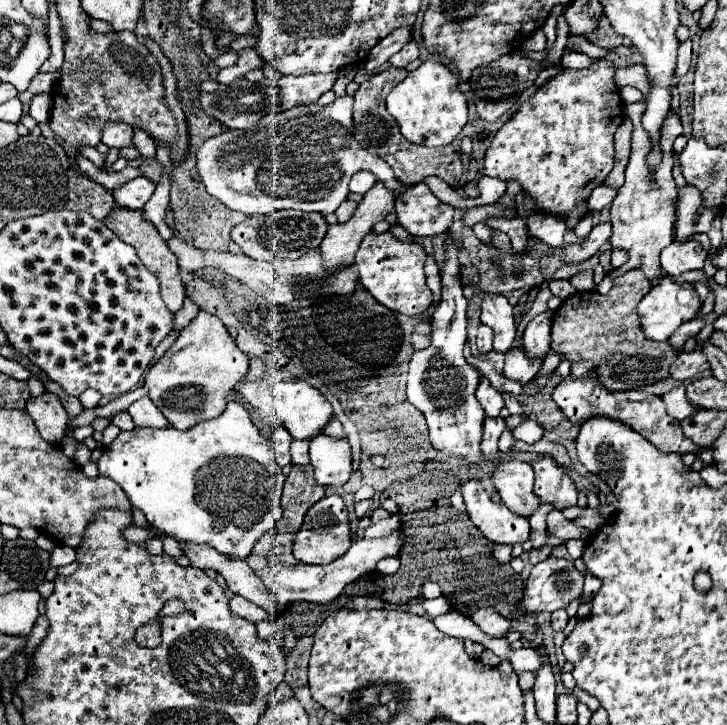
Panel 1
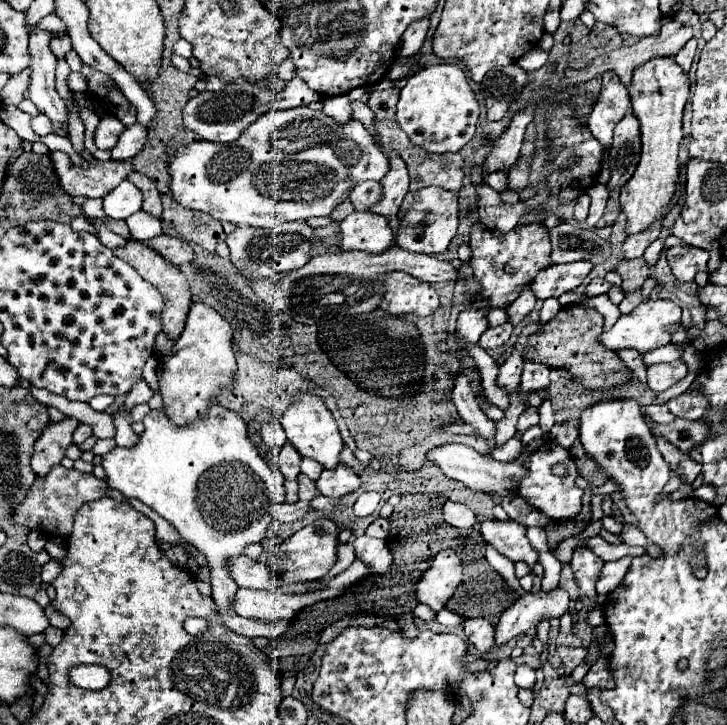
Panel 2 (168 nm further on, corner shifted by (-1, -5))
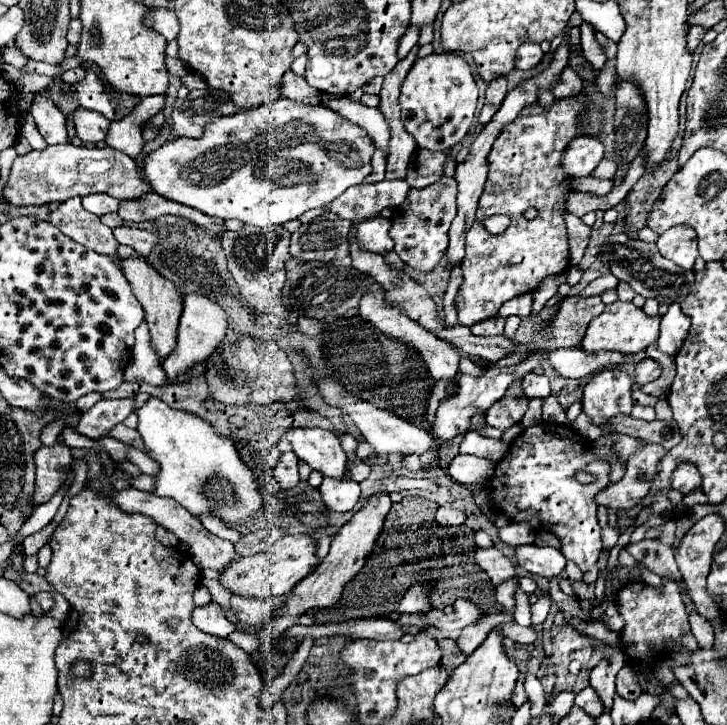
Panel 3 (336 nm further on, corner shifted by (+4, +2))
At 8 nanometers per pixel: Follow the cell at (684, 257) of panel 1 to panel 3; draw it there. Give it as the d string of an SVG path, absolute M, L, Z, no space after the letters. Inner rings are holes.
M678 225L662 233L656 241L662 257L674 261L682 269L692 269L698 257L698 237L690 225Z

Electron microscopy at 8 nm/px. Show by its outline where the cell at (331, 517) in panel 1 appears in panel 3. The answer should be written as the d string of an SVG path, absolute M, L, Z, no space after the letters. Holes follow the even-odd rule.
M284 535L272 545L270 551L252 557L238 557L236 561L232 561L228 569L220 571L220 583L232 595L274 601L276 597L290 593L298 581L302 581L310 571L314 571L316 563L318 557L314 539L310 539L308 535Z

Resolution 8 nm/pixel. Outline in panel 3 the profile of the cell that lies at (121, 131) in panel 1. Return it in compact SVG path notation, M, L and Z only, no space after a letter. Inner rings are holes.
M78 107L74 117L74 129L76 129L76 135L84 141L84 143L90 143L90 145L96 145L98 141L102 141L106 137L106 131L108 131L108 125L110 121L100 115L98 111L90 111L90 109L82 109Z

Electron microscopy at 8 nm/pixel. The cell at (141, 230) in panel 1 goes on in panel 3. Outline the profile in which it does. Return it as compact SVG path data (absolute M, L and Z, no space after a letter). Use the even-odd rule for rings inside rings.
M124 259L124 275L128 283L132 285L134 297L140 301L144 313L146 313L146 323L150 329L150 345L160 357L160 363L174 351L176 347L176 329L178 329L178 319L182 315L182 295L176 291L176 287L158 275L146 259Z

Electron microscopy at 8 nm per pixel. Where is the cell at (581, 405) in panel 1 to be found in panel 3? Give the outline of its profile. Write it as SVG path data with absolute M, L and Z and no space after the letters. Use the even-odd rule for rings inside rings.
M690 463L678 465L678 469L672 475L672 487L680 491L682 495L690 495L696 489L700 489L700 473Z

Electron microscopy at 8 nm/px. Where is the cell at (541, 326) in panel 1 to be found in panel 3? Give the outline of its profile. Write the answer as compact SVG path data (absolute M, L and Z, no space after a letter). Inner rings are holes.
M528 373L522 377L522 389L524 389L524 395L528 399L544 399L550 395L550 381L546 375L536 375L536 373Z

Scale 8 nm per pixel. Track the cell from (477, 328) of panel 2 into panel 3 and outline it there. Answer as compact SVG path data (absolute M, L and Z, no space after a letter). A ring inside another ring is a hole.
M568 97L568 99L556 99L548 109L544 109L538 101L536 105L528 105L516 121L506 125L500 135L496 137L492 151L488 153L488 181L484 185L484 193L480 197L476 223L470 227L466 235L466 257L462 261L462 283L458 289L458 295L454 299L454 307L458 313L460 325L474 325L480 323L492 315L498 313L502 303L506 303L512 297L532 293L538 289L540 281L550 275L560 275L570 267L570 253L568 253L568 239L566 239L566 223L564 223L564 211L566 211L566 199L572 187L566 183L570 175L562 169L562 155L570 141L582 135L578 127L578 117L582 111L588 109L586 97ZM526 209L538 209L538 217L532 221L524 219ZM494 213L508 213L512 217L512 225L502 235L490 235L482 221Z

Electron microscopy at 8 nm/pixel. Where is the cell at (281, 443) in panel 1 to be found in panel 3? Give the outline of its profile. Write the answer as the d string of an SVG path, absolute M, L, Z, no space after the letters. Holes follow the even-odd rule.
M290 451L290 453L284 453L278 463L276 463L276 469L274 469L274 475L280 483L282 489L292 489L300 483L300 477L298 477L298 457Z

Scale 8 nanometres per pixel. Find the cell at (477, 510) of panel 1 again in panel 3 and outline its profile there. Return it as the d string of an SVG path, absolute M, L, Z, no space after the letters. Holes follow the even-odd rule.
M520 545L516 547L516 561L528 573L554 579L562 573L566 559L554 547L538 547L538 545Z

